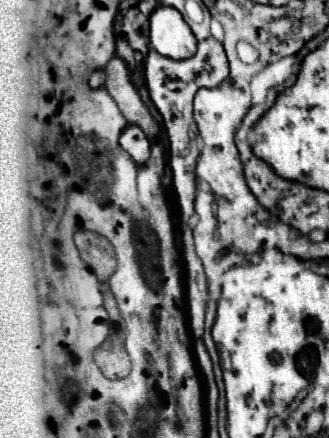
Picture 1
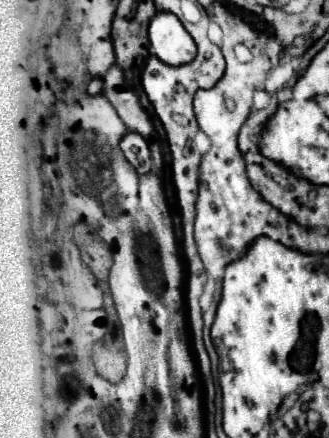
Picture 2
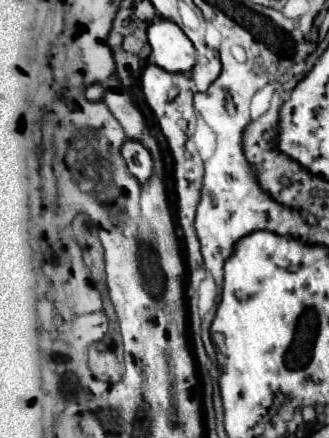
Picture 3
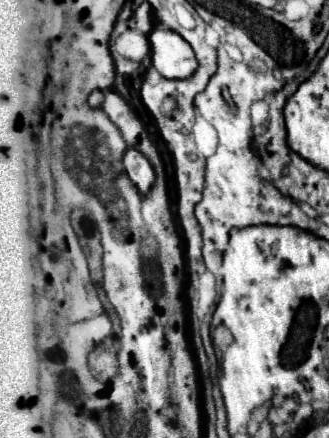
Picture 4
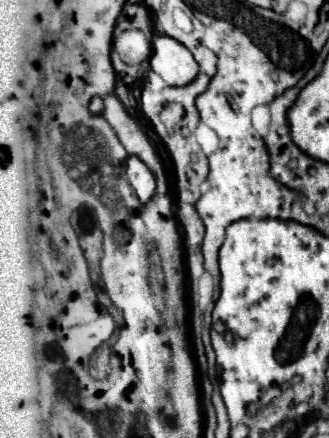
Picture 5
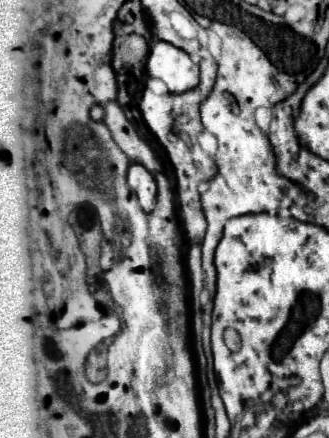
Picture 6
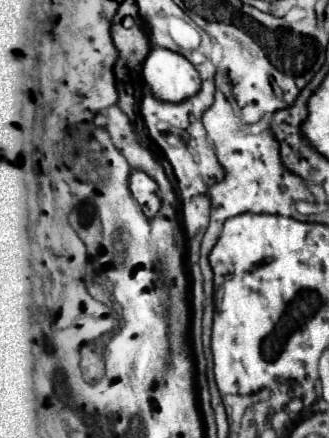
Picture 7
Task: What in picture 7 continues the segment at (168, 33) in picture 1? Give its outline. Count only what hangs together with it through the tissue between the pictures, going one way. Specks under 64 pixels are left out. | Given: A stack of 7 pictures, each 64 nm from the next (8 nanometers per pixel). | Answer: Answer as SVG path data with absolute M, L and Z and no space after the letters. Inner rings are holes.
M152 48L144 62L142 78L160 102L180 104L200 92L196 68L184 56L164 48Z

